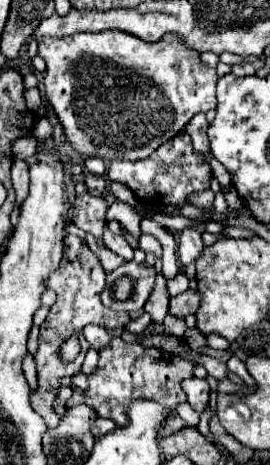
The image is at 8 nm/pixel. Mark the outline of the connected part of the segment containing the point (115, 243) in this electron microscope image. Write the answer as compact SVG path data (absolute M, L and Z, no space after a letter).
M105 229L103 241L105 241L105 245L107 245L111 251L115 251L115 253L117 253L119 257L123 257L125 261L129 261L129 259L133 257L133 249L129 247L129 243L127 243L121 235L113 235L109 229Z

